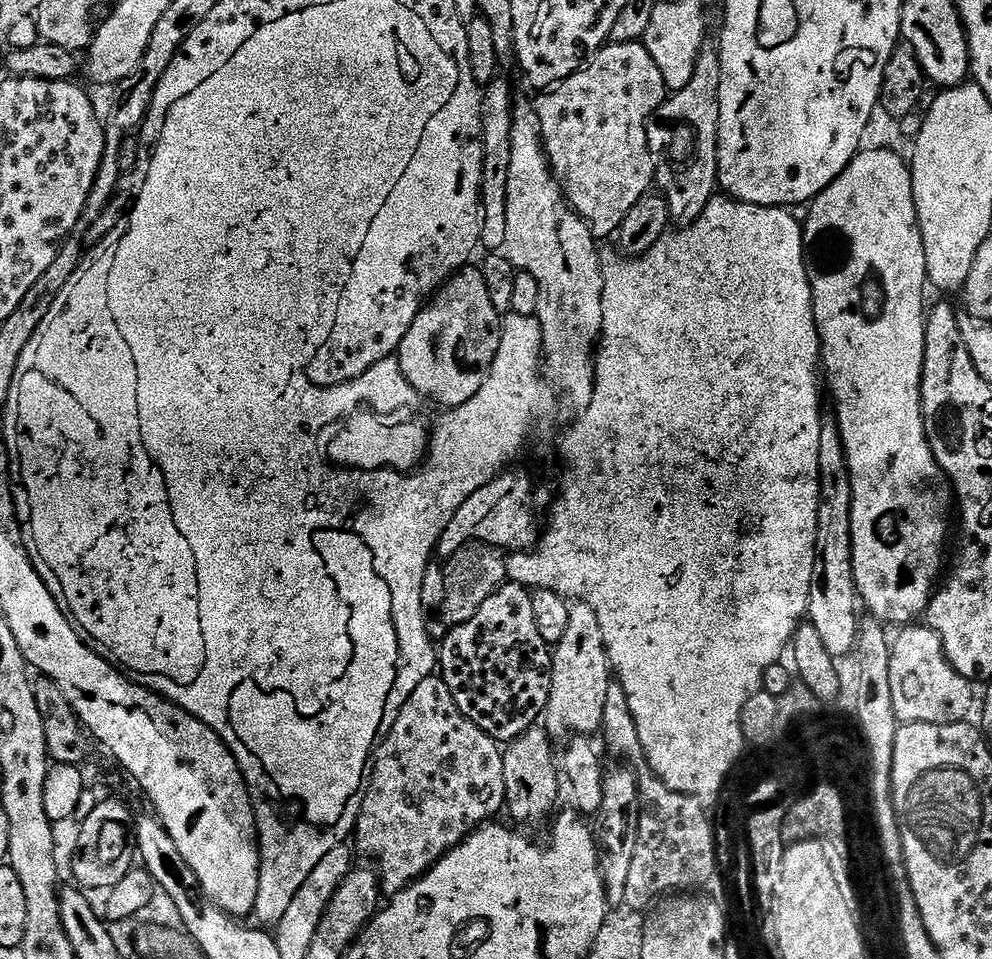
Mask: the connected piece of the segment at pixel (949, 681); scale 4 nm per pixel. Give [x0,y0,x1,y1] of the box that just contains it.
[890,622,973,724]

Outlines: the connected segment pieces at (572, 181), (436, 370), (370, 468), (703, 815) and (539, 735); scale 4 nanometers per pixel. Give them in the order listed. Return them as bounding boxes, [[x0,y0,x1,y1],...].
[[534,43,669,238],[398,267,502,409],[327,410,430,473],[602,682,718,910],[502,726,562,825]]

